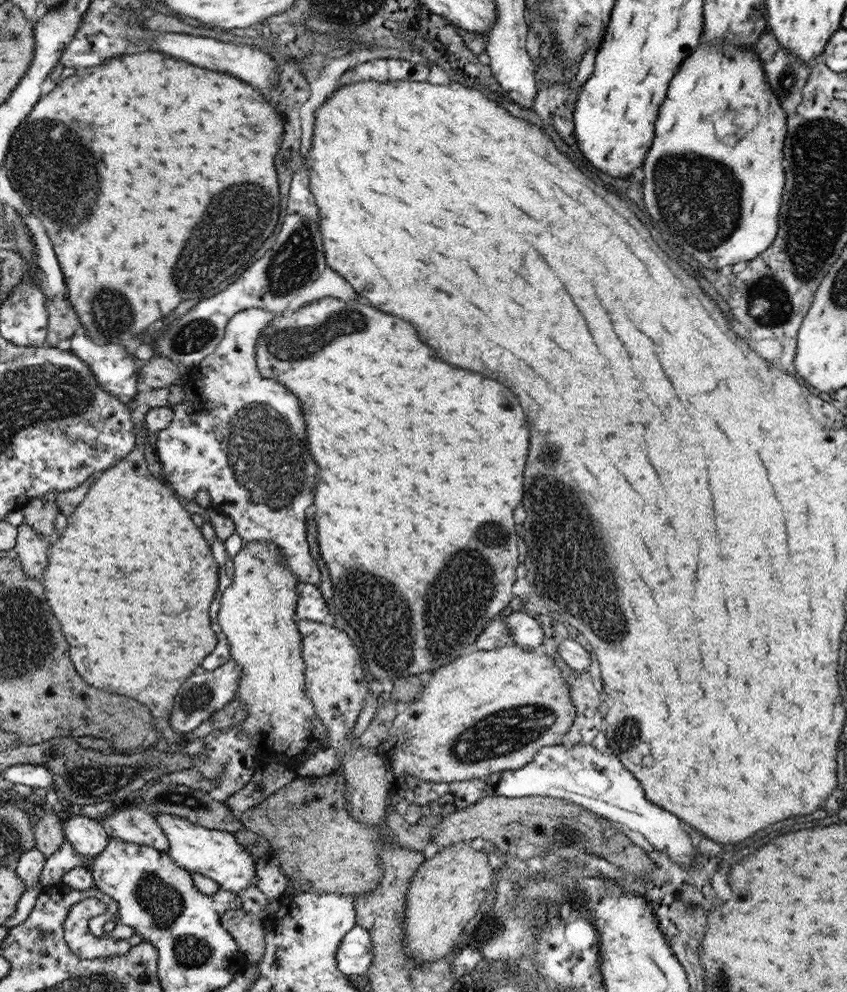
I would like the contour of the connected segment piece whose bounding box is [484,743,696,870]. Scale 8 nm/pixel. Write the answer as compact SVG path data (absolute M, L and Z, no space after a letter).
M552 745L540 749L526 767L518 770L496 772L486 778L485 794L488 796L506 796L506 798L522 798L526 796L542 796L572 800L588 810L594 810L600 816L626 824L630 830L639 832L660 852L668 854L682 868L692 868L696 848L688 836L678 826L678 818L658 806L650 803L644 796L644 788L640 781L622 765L616 755L599 750L595 745L580 746Z

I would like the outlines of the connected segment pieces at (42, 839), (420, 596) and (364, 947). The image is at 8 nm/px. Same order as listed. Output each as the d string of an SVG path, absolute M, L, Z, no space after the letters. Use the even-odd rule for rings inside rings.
M44 808L38 817L38 824L35 826L36 840L39 841L36 849L46 857L58 852L62 844L66 842L63 834L63 822L57 814L58 812L52 809Z
M325 297L316 302L311 302L306 306L302 306L296 312L290 316L273 316L272 321L265 325L263 334L259 336L258 347L256 348L256 360L259 367L259 371L264 377L280 381L299 397L300 402L304 404L304 418L308 420L308 442L310 442L310 448L312 448L312 456L316 456L316 464L320 464L320 484L315 488L315 502L314 516L318 524L318 542L322 559L326 562L326 566L330 572L332 584L334 584L334 602L336 602L336 608L340 608L338 612L346 618L346 622L350 624L353 630L358 630L358 636L362 638L362 642L366 646L372 646L370 650L372 652L366 652L366 662L368 662L368 670L374 678L396 678L400 676L412 676L412 674L422 674L422 672L432 673L442 666L448 666L454 659L462 656L465 651L475 644L475 640L483 633L483 630L489 625L489 623L497 617L502 617L509 611L509 605L515 595L513 592L513 586L515 586L516 580L516 568L523 557L522 546L518 544L518 534L516 534L516 524L512 520L514 516L514 510L516 506L522 502L522 496L524 496L524 466L526 466L526 458L528 458L528 420L524 416L524 410L518 406L518 400L516 396L504 388L502 384L498 384L496 380L490 380L490 378L484 378L482 374L476 374L476 372L468 372L468 370L460 370L460 368L452 368L450 364L444 364L420 338L416 332L412 332L412 326L396 316L388 316L384 312L378 312L376 308L370 308L371 304L366 301L358 302L352 301L352 299L336 299L332 297ZM350 580L354 582L354 586L358 584L358 590L350 590Z
M356 925L342 940L338 950L338 967L348 976L365 975L371 967L372 959L371 933Z

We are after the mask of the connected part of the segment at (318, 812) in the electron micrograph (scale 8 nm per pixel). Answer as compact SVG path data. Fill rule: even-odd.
M342 776L328 778L298 777L290 784L276 790L261 804L239 814L239 820L246 829L266 838L272 854L280 861L281 869L289 880L294 882L296 893L317 892L336 893L341 895L359 896L376 888L382 880L383 866L380 864L379 851L380 832L375 832L369 824L356 820L347 810L344 800L344 786L347 780Z

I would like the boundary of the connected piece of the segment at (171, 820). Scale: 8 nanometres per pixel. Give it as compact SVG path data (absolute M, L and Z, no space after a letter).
M157 813L156 820L168 840L168 854L188 872L200 873L215 880L222 890L236 893L256 886L256 858L247 852L235 836L219 829L208 829L182 816Z

